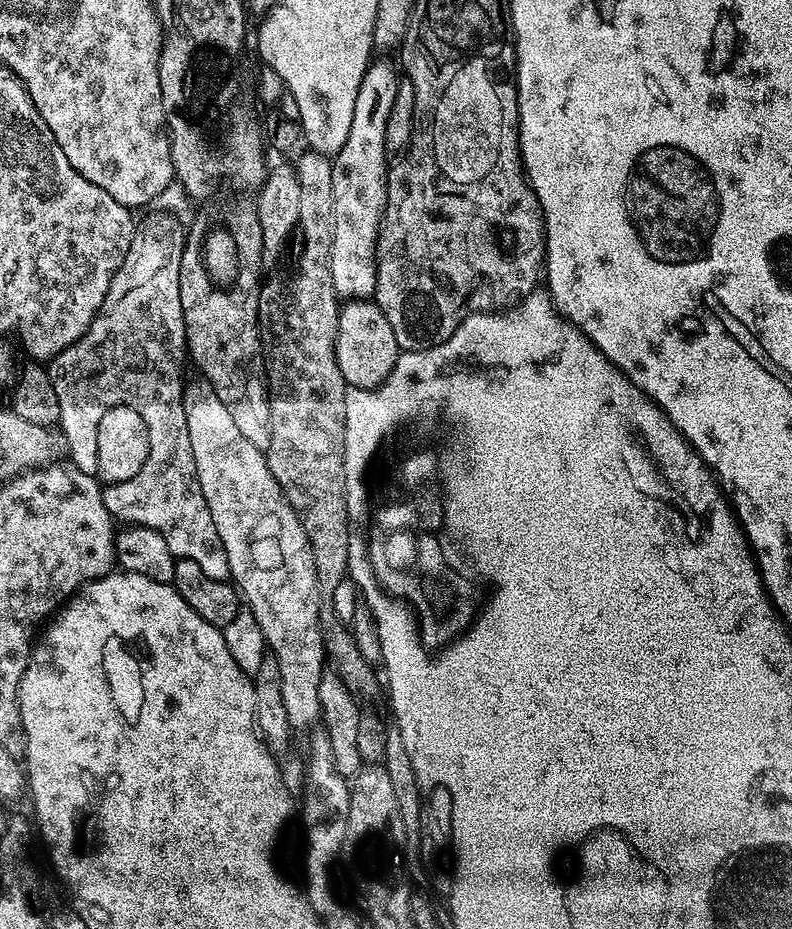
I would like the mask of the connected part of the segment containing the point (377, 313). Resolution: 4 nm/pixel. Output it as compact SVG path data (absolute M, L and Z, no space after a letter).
M371 299L349 301L339 309L336 325L336 361L348 388L380 387L390 370L394 370L396 357L400 353L394 330L390 330L390 322L386 322L379 303Z

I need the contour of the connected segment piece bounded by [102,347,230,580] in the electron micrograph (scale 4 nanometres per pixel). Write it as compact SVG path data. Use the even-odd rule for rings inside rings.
M171 347L164 352L148 352L148 362L138 366L136 372L158 372L156 380L160 380L160 386L136 386L134 400L118 402L118 407L129 407L147 415L153 450L146 454L143 465L132 478L103 485L104 505L113 521L125 520L125 525L156 531L165 539L174 557L198 562L206 578L228 580L226 550L218 538L210 510L204 507L204 495L192 467L184 413L186 383L180 377L174 356Z

